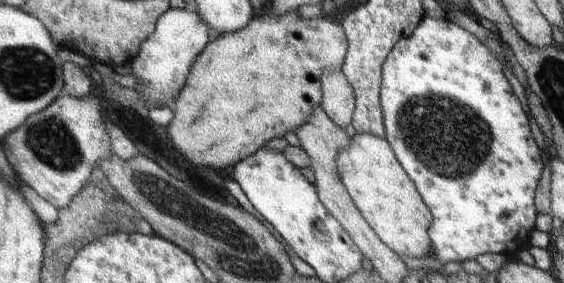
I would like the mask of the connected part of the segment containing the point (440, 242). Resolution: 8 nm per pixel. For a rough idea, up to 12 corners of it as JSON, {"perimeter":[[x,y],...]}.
{"perimeter":[[424,17],[383,63],[443,266],[529,246],[543,169],[501,63]]}

